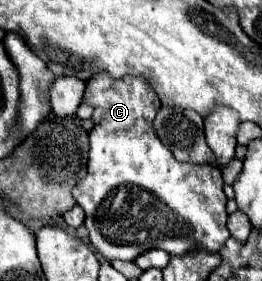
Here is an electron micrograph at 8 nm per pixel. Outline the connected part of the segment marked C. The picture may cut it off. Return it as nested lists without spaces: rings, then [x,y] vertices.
[[[100,72],[100,76],[92,76],[90,82],[86,82],[86,94],[84,94],[84,100],[90,102],[94,106],[94,114],[92,114],[92,120],[96,122],[92,132],[90,132],[90,156],[88,156],[88,174],[86,178],[82,178],[74,188],[72,188],[72,196],[74,200],[84,208],[86,212],[86,230],[88,230],[88,238],[90,238],[90,244],[106,258],[106,260],[124,260],[124,262],[134,262],[136,256],[152,250],[152,248],[160,248],[164,252],[168,252],[170,256],[184,256],[184,254],[190,254],[190,252],[196,252],[196,250],[206,250],[210,254],[218,254],[220,248],[226,244],[226,240],[230,238],[230,232],[226,228],[226,194],[222,190],[222,172],[212,166],[212,164],[190,164],[190,162],[178,162],[172,152],[160,142],[160,138],[156,136],[154,128],[152,128],[152,120],[156,116],[156,112],[160,110],[160,100],[156,96],[156,92],[148,86],[148,82],[142,78],[142,76],[126,76],[126,78],[120,78],[120,80],[114,80],[110,78],[106,72]]]

